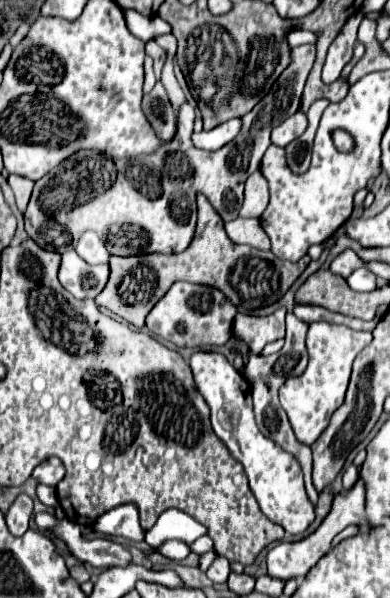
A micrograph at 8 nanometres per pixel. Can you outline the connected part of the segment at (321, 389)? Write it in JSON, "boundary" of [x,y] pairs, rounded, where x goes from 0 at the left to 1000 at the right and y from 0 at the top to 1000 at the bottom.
{"boundary":[[[841,538],[795,542],[785,565],[785,579],[795,592],[790,615],[769,629],[741,629],[713,656],[718,676],[733,686],[744,709],[769,739],[797,746],[836,717],[851,692],[882,672],[908,599],[928,582],[938,582],[938,575],[949,575],[949,569],[954,569],[954,555],[913,555],[887,545],[841,542]]]}

